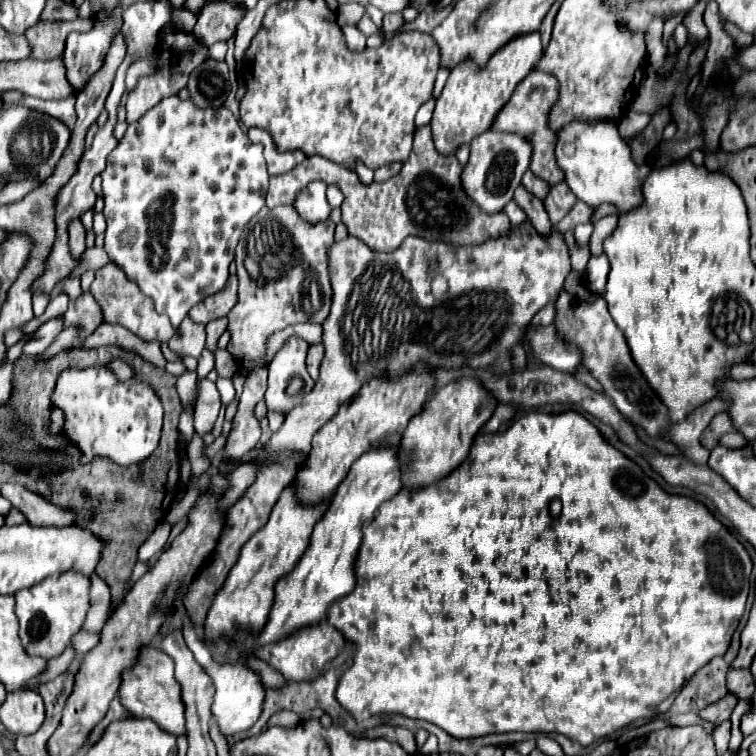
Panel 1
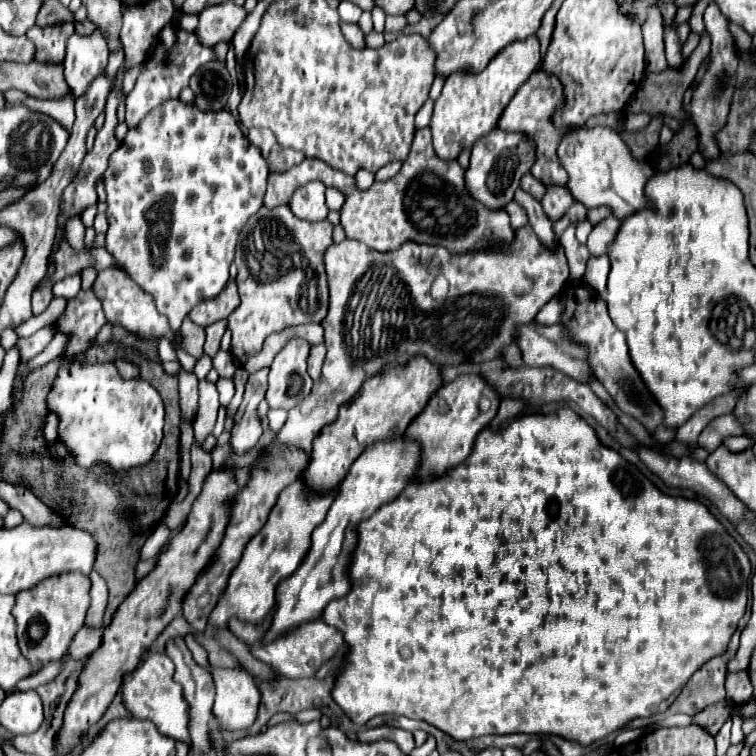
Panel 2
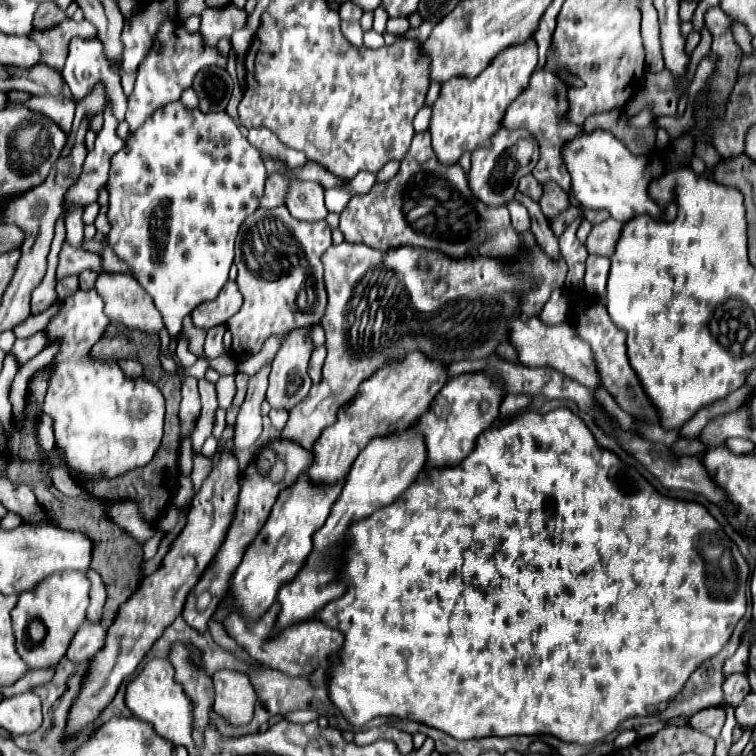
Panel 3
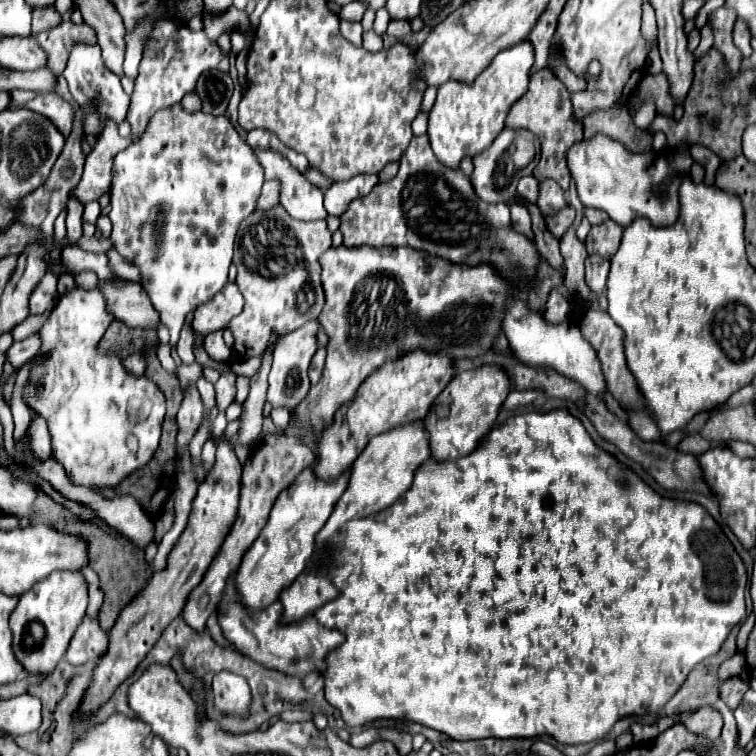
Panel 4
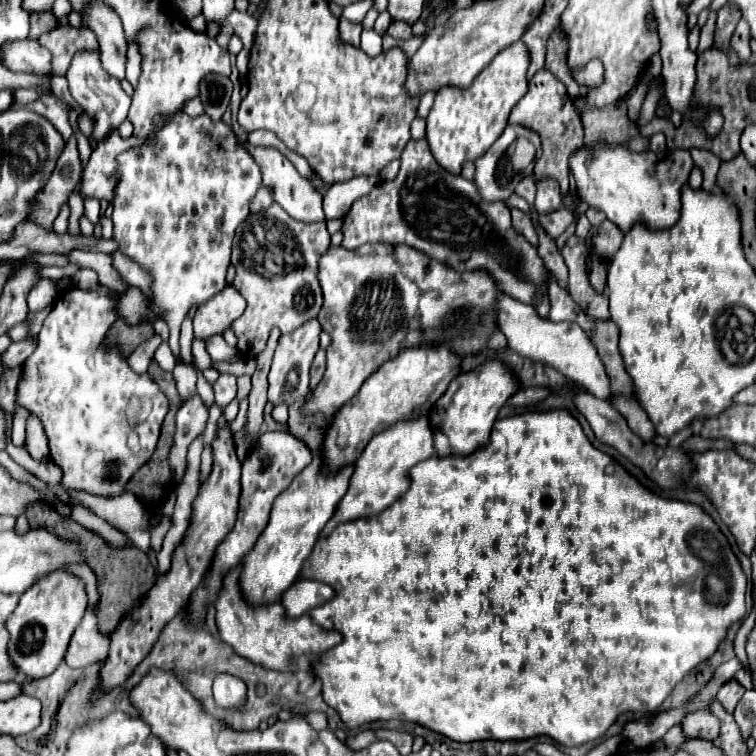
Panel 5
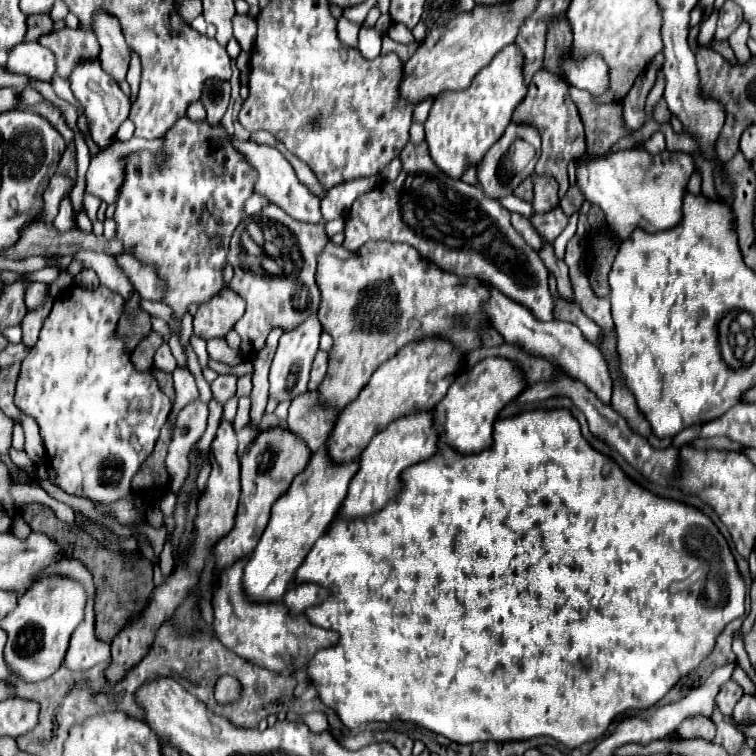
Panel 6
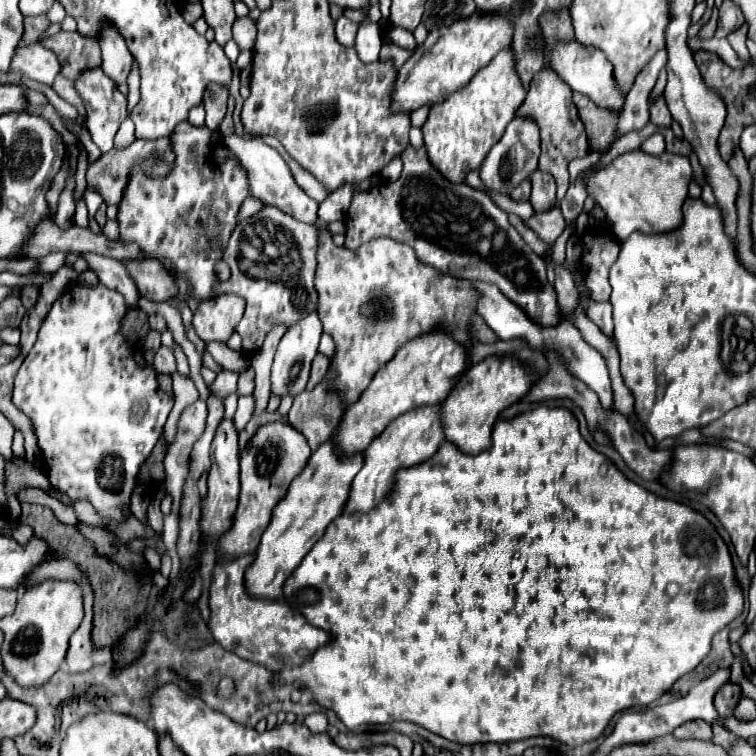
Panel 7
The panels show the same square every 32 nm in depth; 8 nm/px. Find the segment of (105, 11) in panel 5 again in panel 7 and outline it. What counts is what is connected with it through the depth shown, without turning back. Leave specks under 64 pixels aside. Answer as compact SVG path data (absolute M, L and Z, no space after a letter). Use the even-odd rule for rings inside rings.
M104 28L104 32L100 32L100 46L104 74L108 74L114 82L124 82L132 66L132 54L128 52L124 38L116 32L116 28Z

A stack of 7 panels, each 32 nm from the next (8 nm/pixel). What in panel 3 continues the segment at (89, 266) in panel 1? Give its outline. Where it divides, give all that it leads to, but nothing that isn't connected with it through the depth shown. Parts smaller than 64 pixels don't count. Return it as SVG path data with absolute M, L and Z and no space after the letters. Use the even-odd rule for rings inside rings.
M104 248L100 254L100 260L102 260L102 268L110 270L110 272L122 272L122 274L130 274L128 272L128 266L116 258L116 254L110 250L110 248Z

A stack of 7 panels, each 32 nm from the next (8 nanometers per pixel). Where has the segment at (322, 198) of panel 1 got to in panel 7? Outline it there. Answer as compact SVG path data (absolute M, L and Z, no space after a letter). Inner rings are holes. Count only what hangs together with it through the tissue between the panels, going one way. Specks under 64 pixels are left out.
M236 134L232 136L226 136L224 140L230 148L230 152L240 160L240 164L248 170L248 176L250 176L250 188L252 188L252 194L256 198L260 198L264 204L268 206L276 206L280 208L282 212L294 216L296 220L300 222L308 222L308 224L316 224L318 222L318 204L316 200L312 200L294 180L288 164L284 162L284 158L274 150L270 148L268 144L264 144L262 140L254 140L254 138L240 138Z

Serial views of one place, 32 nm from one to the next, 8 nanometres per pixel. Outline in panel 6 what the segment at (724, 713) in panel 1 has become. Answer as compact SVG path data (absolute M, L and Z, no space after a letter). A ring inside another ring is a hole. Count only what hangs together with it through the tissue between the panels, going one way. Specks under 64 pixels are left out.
M690 716L684 720L684 724L678 726L680 738L702 738L702 740L714 740L716 736L716 724L714 720L704 720L702 716Z

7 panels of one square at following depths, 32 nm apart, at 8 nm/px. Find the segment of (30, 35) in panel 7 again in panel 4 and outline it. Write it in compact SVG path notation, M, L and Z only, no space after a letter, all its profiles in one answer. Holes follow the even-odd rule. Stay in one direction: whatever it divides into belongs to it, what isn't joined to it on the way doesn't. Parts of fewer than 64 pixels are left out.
M54 6L36 8L34 18L32 18L32 36L40 34L44 30L50 30L50 28L54 28L60 22L62 22L62 14Z

